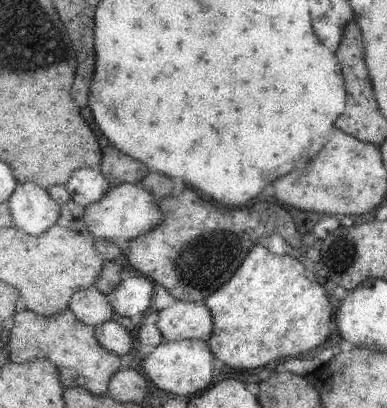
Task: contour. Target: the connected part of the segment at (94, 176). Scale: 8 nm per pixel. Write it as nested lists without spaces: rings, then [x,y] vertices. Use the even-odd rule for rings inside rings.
[[[80,169],[65,185],[73,201],[88,207],[98,203],[113,187],[110,180],[98,169]]]

